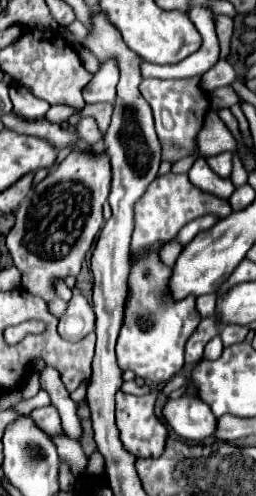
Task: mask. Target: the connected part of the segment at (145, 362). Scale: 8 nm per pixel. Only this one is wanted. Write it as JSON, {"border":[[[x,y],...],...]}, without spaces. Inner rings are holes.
{"border":[[[172,172],[155,177],[147,187],[147,193],[135,203],[135,229],[129,247],[129,297],[125,299],[125,321],[117,339],[117,363],[123,371],[131,369],[137,377],[155,385],[167,383],[181,371],[183,347],[197,329],[201,315],[195,307],[195,297],[167,301],[167,277],[171,277],[171,267],[159,261],[159,249],[173,241],[189,221],[207,213],[225,217],[231,211],[227,199],[199,191],[189,183],[187,174]]]}

